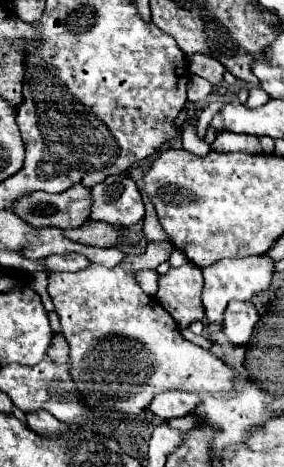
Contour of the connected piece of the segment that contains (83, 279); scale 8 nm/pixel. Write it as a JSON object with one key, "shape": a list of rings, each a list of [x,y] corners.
{"shape":[[[150,242],[150,246],[146,248],[144,254],[140,254],[140,256],[124,254],[122,262],[120,262],[118,266],[114,266],[114,268],[106,268],[106,266],[102,266],[102,264],[90,264],[88,268],[78,270],[78,272],[70,272],[70,274],[68,274],[68,272],[54,272],[54,274],[48,276],[48,294],[50,294],[52,302],[54,302],[54,310],[56,310],[56,314],[60,316],[62,334],[64,334],[64,338],[68,340],[68,346],[70,346],[70,366],[72,366],[72,368],[70,368],[70,374],[74,376],[74,382],[76,382],[78,392],[82,394],[82,400],[84,400],[86,404],[94,406],[94,408],[100,410],[100,412],[118,412],[118,414],[130,418],[130,416],[140,414],[140,412],[150,404],[150,400],[152,400],[156,394],[166,392],[166,390],[210,392],[210,394],[232,390],[232,382],[234,382],[234,372],[232,372],[232,368],[226,366],[220,358],[216,358],[216,356],[210,354],[208,350],[204,350],[204,348],[200,348],[200,346],[194,346],[192,342],[184,340],[184,338],[180,336],[180,332],[178,332],[176,322],[170,318],[170,314],[168,314],[168,312],[158,304],[158,300],[154,300],[152,296],[144,294],[142,288],[140,288],[140,284],[138,284],[138,280],[134,278],[134,274],[140,272],[140,270],[144,270],[144,268],[156,268],[156,266],[160,266],[164,260],[168,260],[170,252],[172,252],[172,244],[166,244],[166,242]]]}

